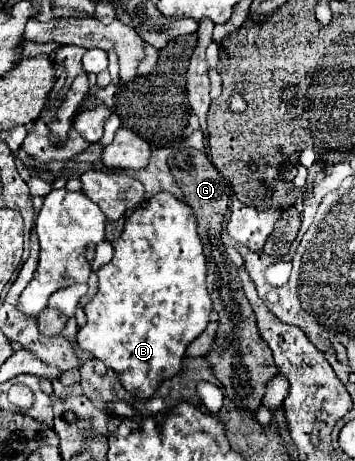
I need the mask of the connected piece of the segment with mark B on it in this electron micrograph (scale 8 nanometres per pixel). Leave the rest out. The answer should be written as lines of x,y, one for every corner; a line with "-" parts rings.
157,193
127,217
125,229
113,243
113,259
97,269
99,291
85,307
87,325
79,329
77,343
83,351
101,359
107,367
119,373
127,391
137,397
151,397
163,379
181,371
187,343
197,339
211,313
211,299
205,289
205,255
197,235
197,219
187,203
171,193

